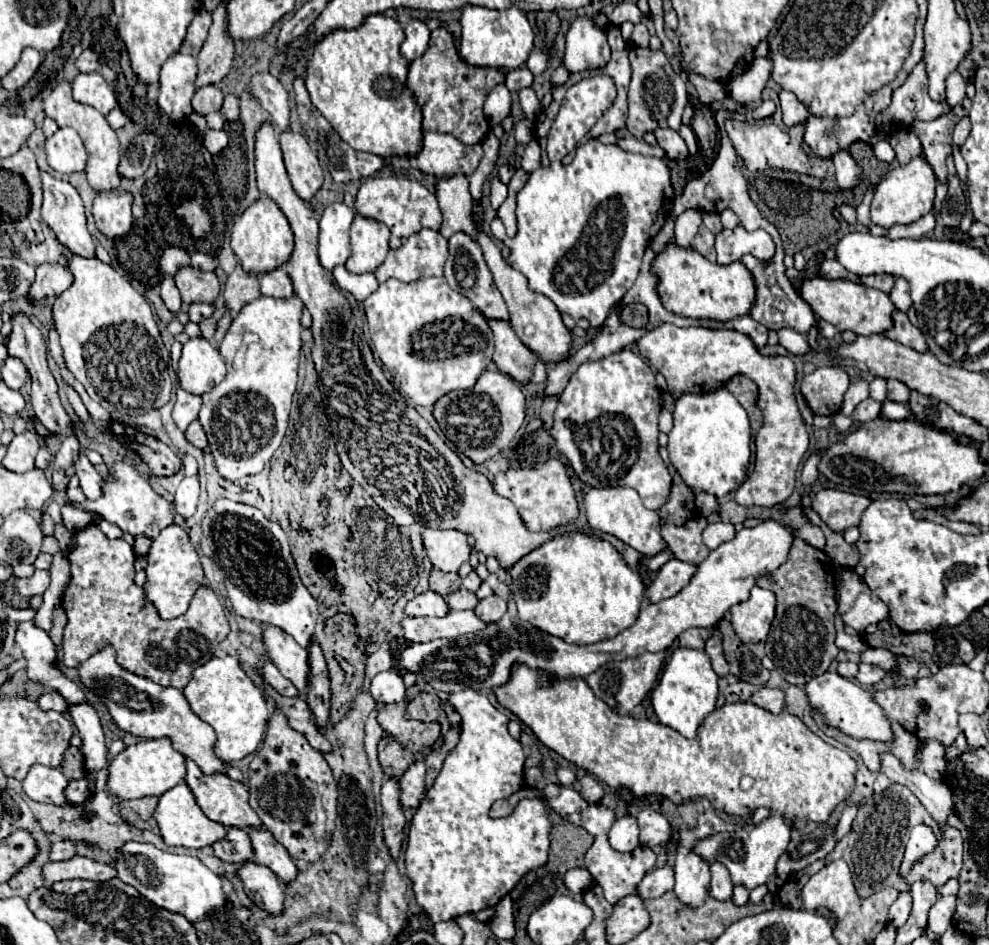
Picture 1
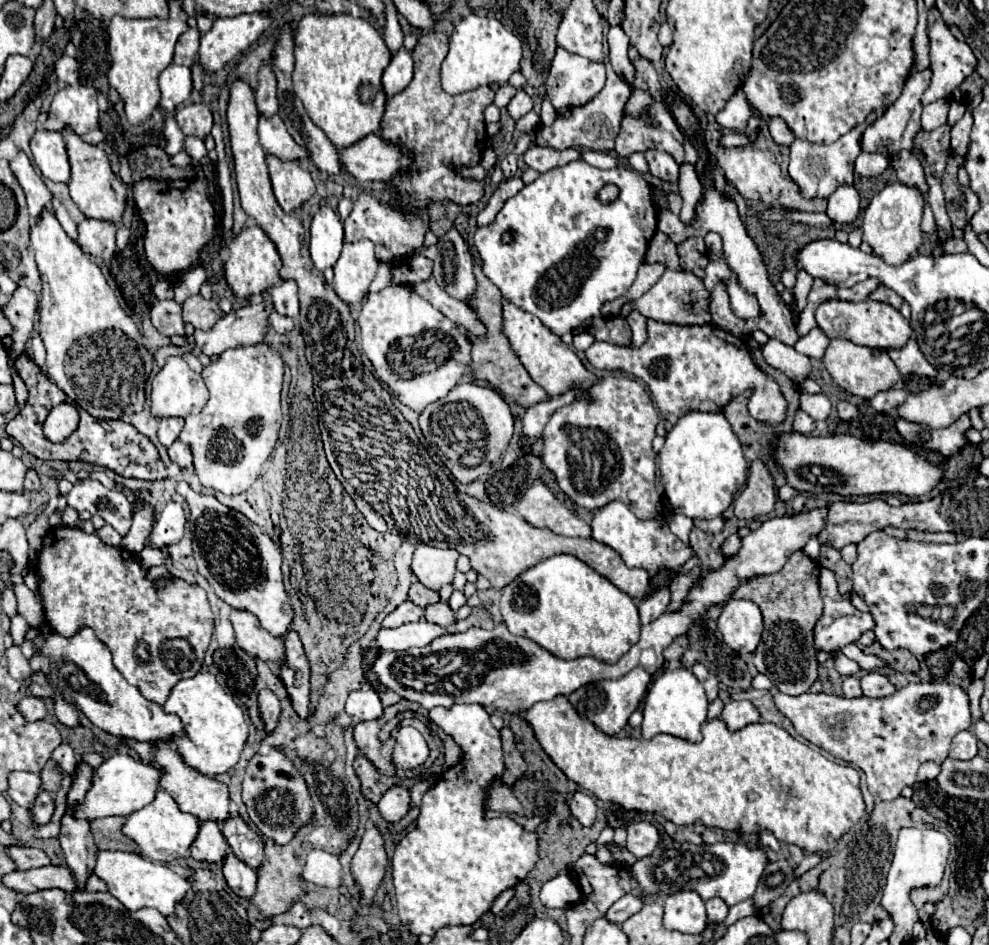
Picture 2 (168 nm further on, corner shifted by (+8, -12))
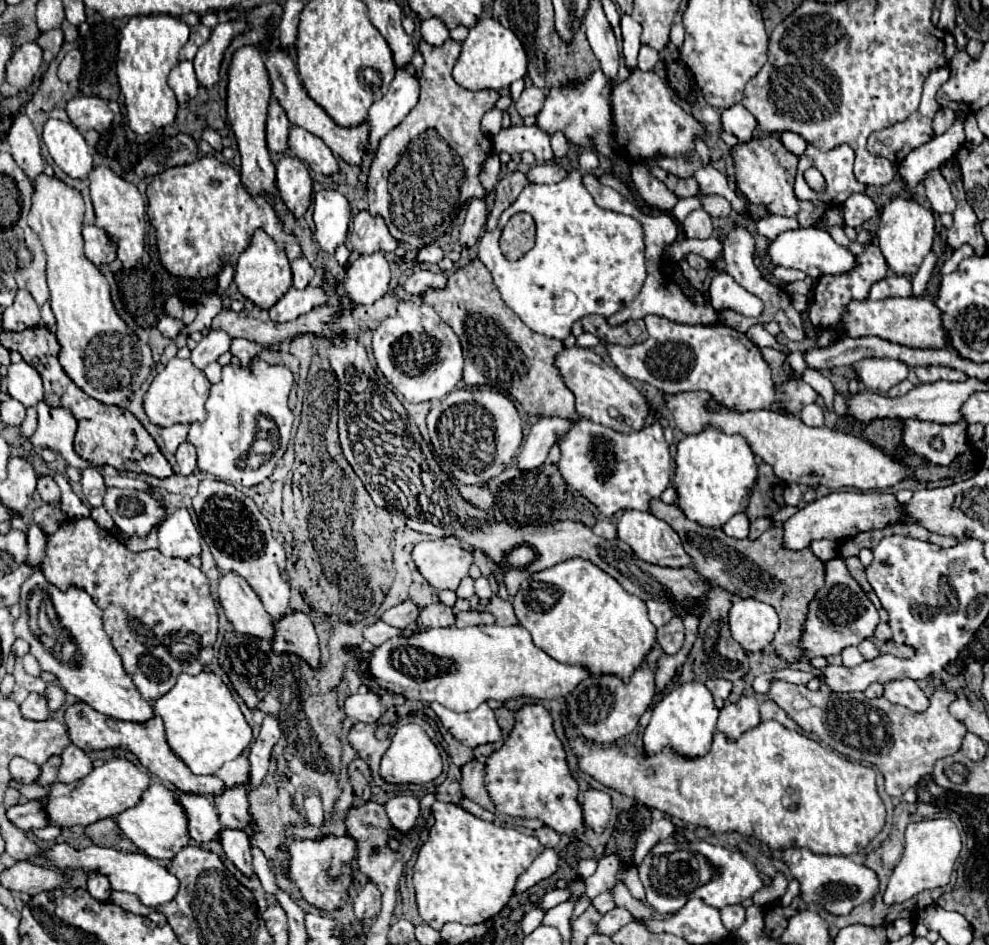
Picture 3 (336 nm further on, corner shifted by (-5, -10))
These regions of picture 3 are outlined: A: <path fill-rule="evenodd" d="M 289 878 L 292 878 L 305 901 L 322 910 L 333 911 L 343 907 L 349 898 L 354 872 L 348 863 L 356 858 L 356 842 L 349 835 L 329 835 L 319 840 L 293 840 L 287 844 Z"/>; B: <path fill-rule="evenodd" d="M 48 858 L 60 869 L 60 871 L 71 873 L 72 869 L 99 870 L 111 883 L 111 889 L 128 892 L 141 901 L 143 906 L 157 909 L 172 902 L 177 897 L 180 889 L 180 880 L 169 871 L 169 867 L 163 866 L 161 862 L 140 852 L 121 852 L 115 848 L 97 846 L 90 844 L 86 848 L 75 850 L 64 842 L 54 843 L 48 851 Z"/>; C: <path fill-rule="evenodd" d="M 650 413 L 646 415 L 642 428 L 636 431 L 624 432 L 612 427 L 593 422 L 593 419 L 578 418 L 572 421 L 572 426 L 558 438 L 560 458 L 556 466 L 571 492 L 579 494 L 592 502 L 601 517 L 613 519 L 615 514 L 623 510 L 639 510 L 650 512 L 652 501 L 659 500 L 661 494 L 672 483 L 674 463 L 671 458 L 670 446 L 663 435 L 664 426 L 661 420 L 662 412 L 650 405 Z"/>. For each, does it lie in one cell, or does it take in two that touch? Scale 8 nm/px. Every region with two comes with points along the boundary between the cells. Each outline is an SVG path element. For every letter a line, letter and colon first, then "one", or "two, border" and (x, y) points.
A: one
B: one
C: one

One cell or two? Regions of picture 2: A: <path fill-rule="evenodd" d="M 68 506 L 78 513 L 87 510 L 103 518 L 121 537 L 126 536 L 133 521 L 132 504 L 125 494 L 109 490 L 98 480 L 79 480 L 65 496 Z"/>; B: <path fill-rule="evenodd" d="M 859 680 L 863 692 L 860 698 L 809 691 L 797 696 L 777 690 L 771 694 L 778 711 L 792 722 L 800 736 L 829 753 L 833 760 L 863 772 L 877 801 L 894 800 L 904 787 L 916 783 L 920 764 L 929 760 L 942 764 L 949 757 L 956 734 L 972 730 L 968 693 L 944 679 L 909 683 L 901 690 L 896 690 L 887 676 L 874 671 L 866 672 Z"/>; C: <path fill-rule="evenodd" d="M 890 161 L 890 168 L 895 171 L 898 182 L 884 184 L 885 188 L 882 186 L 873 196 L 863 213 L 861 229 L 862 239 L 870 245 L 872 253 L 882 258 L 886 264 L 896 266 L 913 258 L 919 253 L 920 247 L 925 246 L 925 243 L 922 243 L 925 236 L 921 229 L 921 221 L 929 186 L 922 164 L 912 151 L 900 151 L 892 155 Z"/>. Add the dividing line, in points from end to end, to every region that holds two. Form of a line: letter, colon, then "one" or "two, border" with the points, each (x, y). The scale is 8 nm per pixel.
A: one
B: two, border (897, 690), (889, 695), (878, 698), (863, 695)
C: two, border (898, 182), (915, 187), (924, 195)

